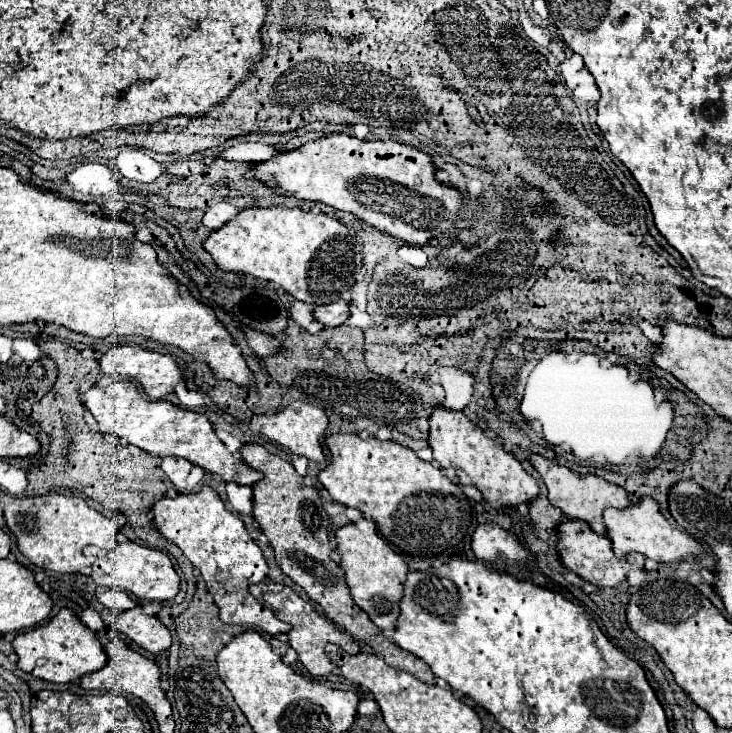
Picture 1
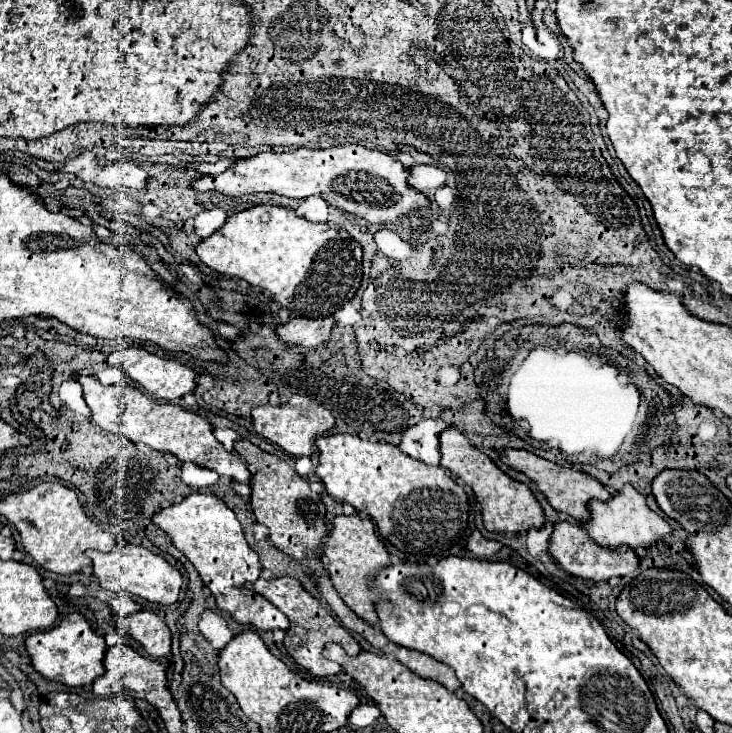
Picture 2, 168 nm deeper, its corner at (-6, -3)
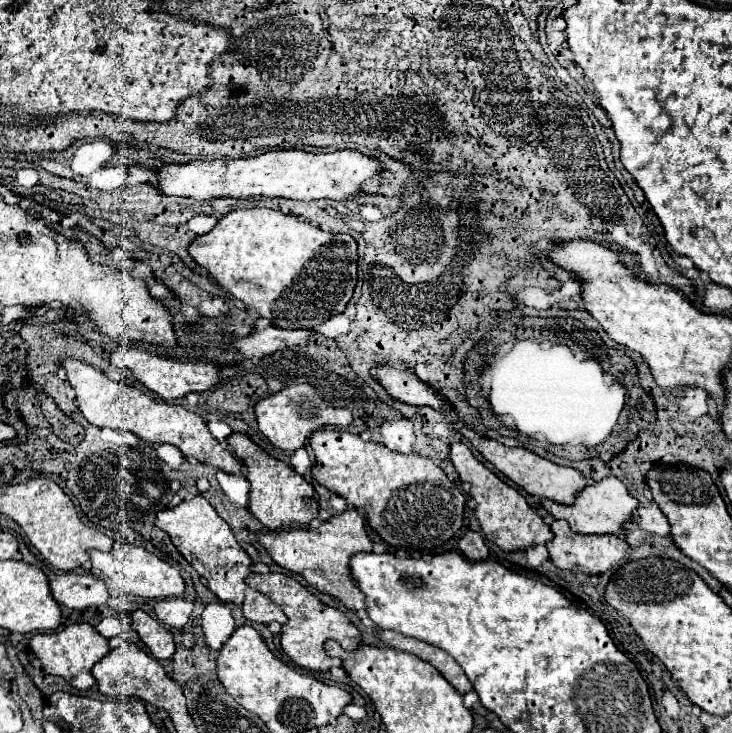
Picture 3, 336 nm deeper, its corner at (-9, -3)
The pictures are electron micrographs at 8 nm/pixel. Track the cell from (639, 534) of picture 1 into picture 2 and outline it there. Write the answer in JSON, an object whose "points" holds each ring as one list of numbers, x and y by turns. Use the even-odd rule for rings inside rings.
{"points":[[625,485,621,491,617,491,611,501,605,501,605,503,591,501,589,509,591,509,591,521,581,525,581,527,585,527,589,537,593,537,603,547,619,549,621,545,627,545,631,549,637,549,637,547,647,549,655,543,661,543,665,537,669,537,673,533,671,525,663,517,655,515,649,509,649,505,645,501,645,495,641,495,631,485]]}

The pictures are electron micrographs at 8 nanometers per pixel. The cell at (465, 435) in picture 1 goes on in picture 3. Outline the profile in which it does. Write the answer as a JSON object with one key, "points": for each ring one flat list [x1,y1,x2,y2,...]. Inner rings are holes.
{"points":[[454,443,450,447,450,461,456,467,460,479,470,485,470,495,478,503,476,519,490,543,498,545,502,551,522,551,526,547,548,543,552,539,550,527,526,503,526,499,516,489,512,489,510,485,500,481,488,467,484,467,464,443]]}

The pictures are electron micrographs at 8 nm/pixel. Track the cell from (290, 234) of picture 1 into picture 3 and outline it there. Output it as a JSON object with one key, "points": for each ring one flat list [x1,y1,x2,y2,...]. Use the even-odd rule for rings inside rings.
{"points":[[234,209,212,231,196,237,188,247,190,257,204,267,214,281,234,299,254,309,280,329,314,329,346,309,356,287,356,241,350,235,328,233,292,215,274,209]]}

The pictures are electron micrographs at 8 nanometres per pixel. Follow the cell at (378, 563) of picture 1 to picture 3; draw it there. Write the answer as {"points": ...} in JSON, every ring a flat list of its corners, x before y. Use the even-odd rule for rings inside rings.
{"points":[[346,509,344,513,338,513,328,521,322,521,316,529,292,527,282,531,262,531,262,533,256,533,256,539,268,551,274,563,278,563,280,567,292,573,302,575,310,587,318,589,320,593,336,597,352,611,366,607,362,591,352,583,348,575,350,557,360,551,366,551,366,553,372,551,372,541,366,535,366,521,356,509]]}

